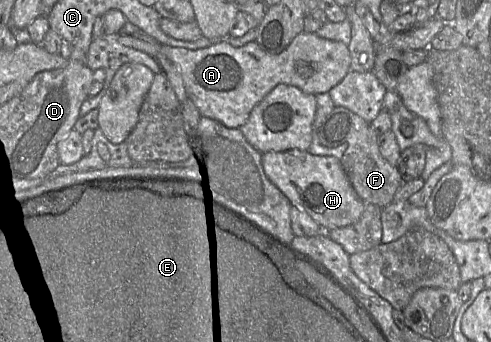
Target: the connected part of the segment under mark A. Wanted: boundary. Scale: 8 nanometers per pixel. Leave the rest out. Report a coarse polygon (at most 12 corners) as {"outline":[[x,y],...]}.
{"outline":[[302,31],[280,54],[256,41],[191,50],[120,35],[165,55],[204,117],[243,126],[277,85],[327,93],[348,45]]}

